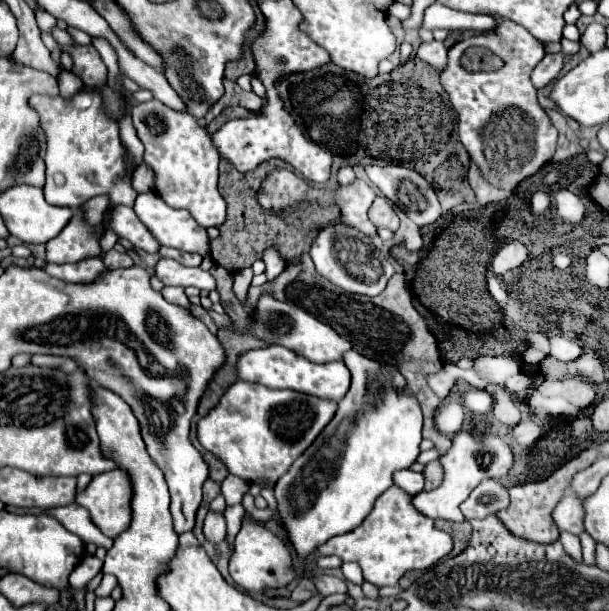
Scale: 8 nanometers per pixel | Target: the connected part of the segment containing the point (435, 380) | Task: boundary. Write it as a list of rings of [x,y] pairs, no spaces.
[[[448,364],[448,366],[444,366],[442,372],[430,374],[428,384],[434,390],[434,394],[444,400],[450,394],[450,388],[452,388],[454,380],[458,380],[458,378],[460,378],[460,368],[456,368],[454,364]]]

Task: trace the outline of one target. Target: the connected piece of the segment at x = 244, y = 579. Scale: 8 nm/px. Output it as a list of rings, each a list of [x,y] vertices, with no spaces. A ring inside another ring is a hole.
[[[242,522],[240,534],[234,540],[234,554],[230,558],[230,576],[238,588],[246,592],[262,592],[264,588],[284,588],[294,578],[294,570],[290,568],[290,564],[290,550],[280,538],[276,538],[258,522]]]

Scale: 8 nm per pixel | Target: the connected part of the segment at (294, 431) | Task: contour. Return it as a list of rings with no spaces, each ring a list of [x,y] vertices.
[[[236,382],[224,392],[220,404],[198,422],[198,440],[224,462],[230,474],[246,482],[274,484],[314,442],[334,412],[336,404],[332,400],[320,400],[294,390],[272,390],[262,384]]]

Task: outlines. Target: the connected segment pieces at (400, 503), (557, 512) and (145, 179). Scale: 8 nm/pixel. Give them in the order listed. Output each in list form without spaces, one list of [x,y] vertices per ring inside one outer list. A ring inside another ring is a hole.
[[[398,486],[388,488],[376,502],[372,512],[366,516],[366,520],[354,528],[348,534],[340,534],[330,538],[324,546],[318,548],[318,554],[328,556],[336,554],[344,562],[358,562],[364,580],[372,582],[378,588],[384,586],[396,586],[404,572],[416,570],[416,568],[428,568],[450,554],[452,550],[452,538],[434,528],[434,522],[430,518],[424,518],[414,510],[410,504],[412,496],[400,490]]]
[[[566,494],[552,512],[552,518],[554,518],[558,530],[560,532],[572,532],[572,534],[584,532],[582,516],[584,516],[582,500],[576,498],[574,494]]]
[[[140,164],[138,170],[132,174],[132,186],[136,192],[152,192],[154,190],[154,170],[150,166]]]

